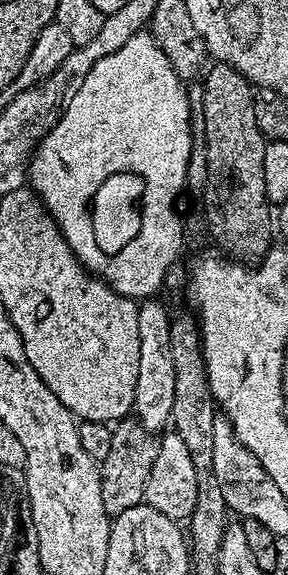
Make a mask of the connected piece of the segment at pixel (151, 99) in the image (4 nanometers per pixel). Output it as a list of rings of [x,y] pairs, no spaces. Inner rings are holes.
[[[142,31],[137,33],[119,51],[107,55],[107,59],[99,59],[95,67],[86,77],[80,78],[77,94],[69,103],[69,107],[60,112],[61,119],[52,126],[52,129],[43,139],[34,152],[27,166],[27,185],[41,199],[42,205],[48,209],[53,220],[61,229],[61,234],[65,236],[65,241],[73,248],[73,253],[78,261],[85,266],[90,274],[96,275],[105,284],[112,287],[115,292],[123,297],[134,299],[149,299],[161,289],[161,284],[165,281],[165,276],[169,273],[169,268],[177,261],[177,256],[181,253],[181,244],[185,241],[185,229],[181,226],[181,217],[177,214],[177,196],[181,192],[186,192],[187,186],[187,163],[190,159],[191,147],[193,146],[193,132],[191,131],[191,111],[189,110],[189,90],[186,82],[173,70],[167,55],[155,43],[152,32]],[[120,173],[134,173],[141,180],[141,202],[137,206],[129,205],[128,193],[132,191],[133,185],[129,181],[117,181],[114,185],[109,185],[112,177],[117,177]],[[137,237],[137,249],[125,249]]]

